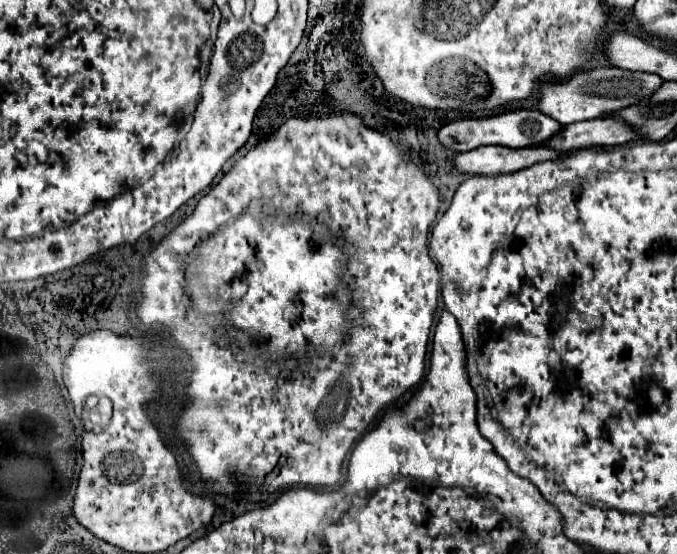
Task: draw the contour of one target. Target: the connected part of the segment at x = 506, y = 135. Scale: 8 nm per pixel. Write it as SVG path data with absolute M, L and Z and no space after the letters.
M513 110L513 112L503 112L491 118L461 118L455 122L449 122L445 126L439 128L437 138L439 142L453 150L453 152L467 152L473 150L477 146L485 146L485 144L495 144L495 146L509 146L509 148L523 148L523 146L535 146L543 140L547 140L549 136L557 134L561 128L561 124L549 116L545 116L539 110Z

